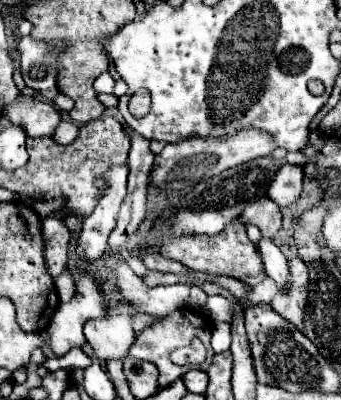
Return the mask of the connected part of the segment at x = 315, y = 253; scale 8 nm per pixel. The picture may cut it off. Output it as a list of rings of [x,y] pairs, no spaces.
[[[318,204],[314,208],[308,208],[300,222],[296,224],[296,232],[294,232],[294,240],[296,240],[296,248],[298,254],[302,256],[302,260],[314,262],[320,260],[324,256],[324,246],[322,246],[322,212],[324,212],[324,204]]]

